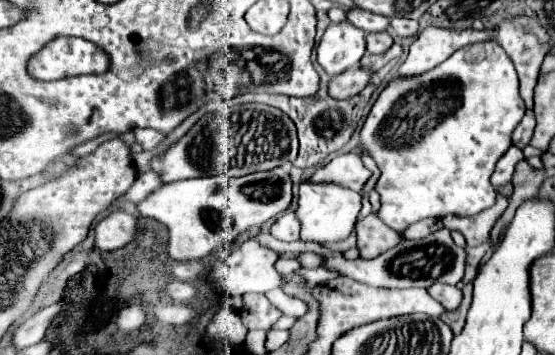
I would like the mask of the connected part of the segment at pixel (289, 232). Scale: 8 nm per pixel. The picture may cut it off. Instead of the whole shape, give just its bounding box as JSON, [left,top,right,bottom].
[271,211,301,241]

